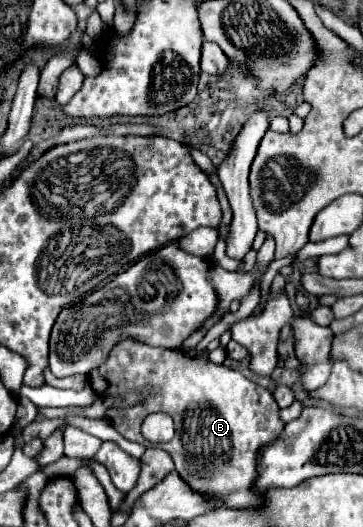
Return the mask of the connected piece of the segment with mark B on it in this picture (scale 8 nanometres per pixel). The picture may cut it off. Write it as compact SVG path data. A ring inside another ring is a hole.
M123 340L111 350L109 360L89 374L91 388L97 394L115 396L121 390L153 386L153 394L133 408L109 408L105 420L127 440L149 448L141 436L141 422L151 412L165 412L175 422L175 438L167 444L157 444L165 450L177 468L177 474L203 496L221 500L225 508L259 508L263 490L255 486L257 454L263 444L275 440L285 422L279 418L279 406L273 394L247 380L241 372L207 362L207 352L199 358L181 350L153 348L135 340Z

